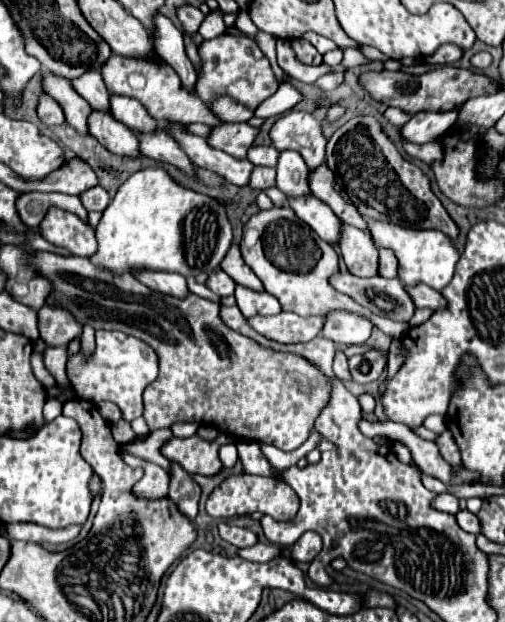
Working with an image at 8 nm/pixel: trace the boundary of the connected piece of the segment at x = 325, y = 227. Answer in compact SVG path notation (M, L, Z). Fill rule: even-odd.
M304 196L304 198L292 198L290 208L296 212L296 216L306 222L322 240L326 240L332 246L338 246L338 240L342 238L342 222L338 216L318 198Z

